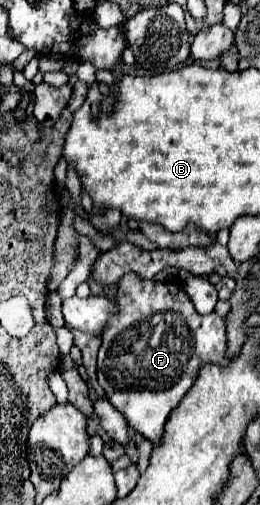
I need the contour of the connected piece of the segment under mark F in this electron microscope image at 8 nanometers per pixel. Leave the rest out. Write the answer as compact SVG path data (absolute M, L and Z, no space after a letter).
M134 273L120 279L118 285L118 313L108 323L102 333L102 345L98 349L98 383L106 391L106 399L126 417L128 425L142 433L152 443L158 443L164 435L164 423L170 411L180 403L180 399L194 385L200 369L210 361L220 365L226 351L226 321L218 313L198 315L188 295L180 291L178 281L174 283L154 283L142 281Z

